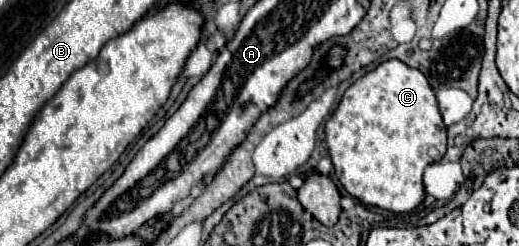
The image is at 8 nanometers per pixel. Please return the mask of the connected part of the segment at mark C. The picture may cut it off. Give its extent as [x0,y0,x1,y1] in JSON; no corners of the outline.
[325,59,447,213]

